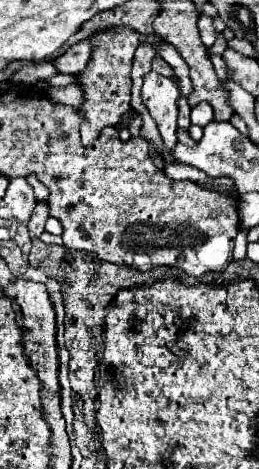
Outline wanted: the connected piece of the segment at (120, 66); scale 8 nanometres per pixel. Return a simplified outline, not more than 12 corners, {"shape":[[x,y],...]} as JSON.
{"shape":[[97,31],[77,75],[81,143],[121,123],[141,35]]}

